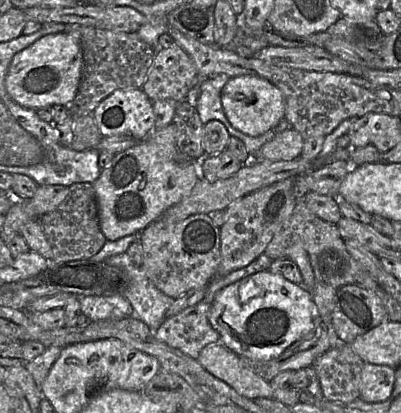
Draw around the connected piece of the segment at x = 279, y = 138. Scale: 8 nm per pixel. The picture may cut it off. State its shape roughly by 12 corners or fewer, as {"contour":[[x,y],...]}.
{"contour":[[295,129],[277,133],[260,149],[259,160],[298,158],[304,139]]}

